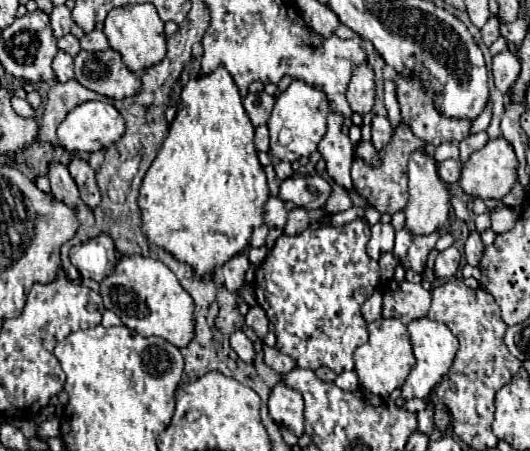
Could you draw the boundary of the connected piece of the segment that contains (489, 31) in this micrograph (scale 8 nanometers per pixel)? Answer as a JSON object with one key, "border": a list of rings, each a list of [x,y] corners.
{"border":[[[494,16],[494,18],[490,18],[490,20],[482,26],[482,30],[480,30],[480,32],[482,32],[482,40],[484,40],[484,44],[486,44],[486,46],[490,46],[492,42],[496,42],[496,40],[500,38],[500,28],[498,28],[500,24],[498,24],[496,20],[498,20],[496,16]]]}

